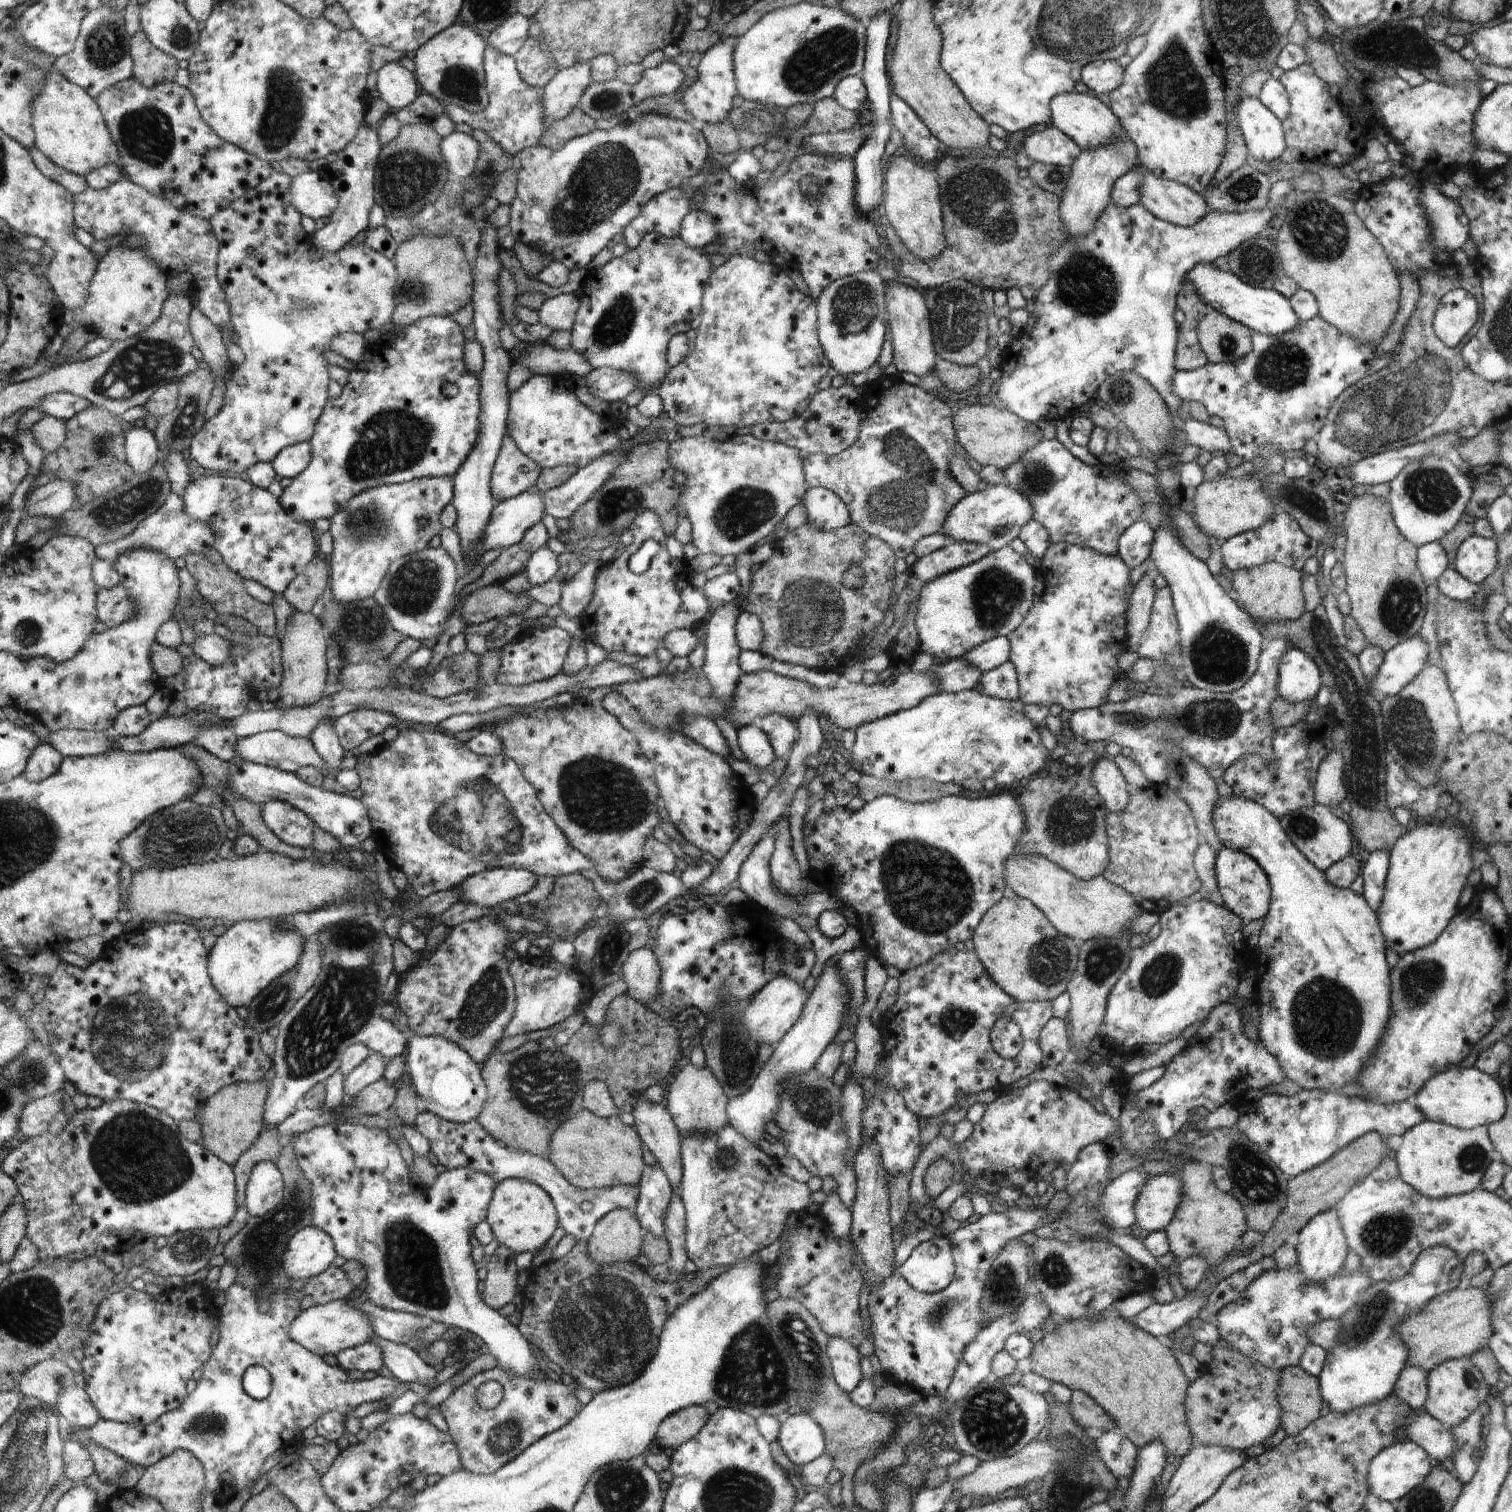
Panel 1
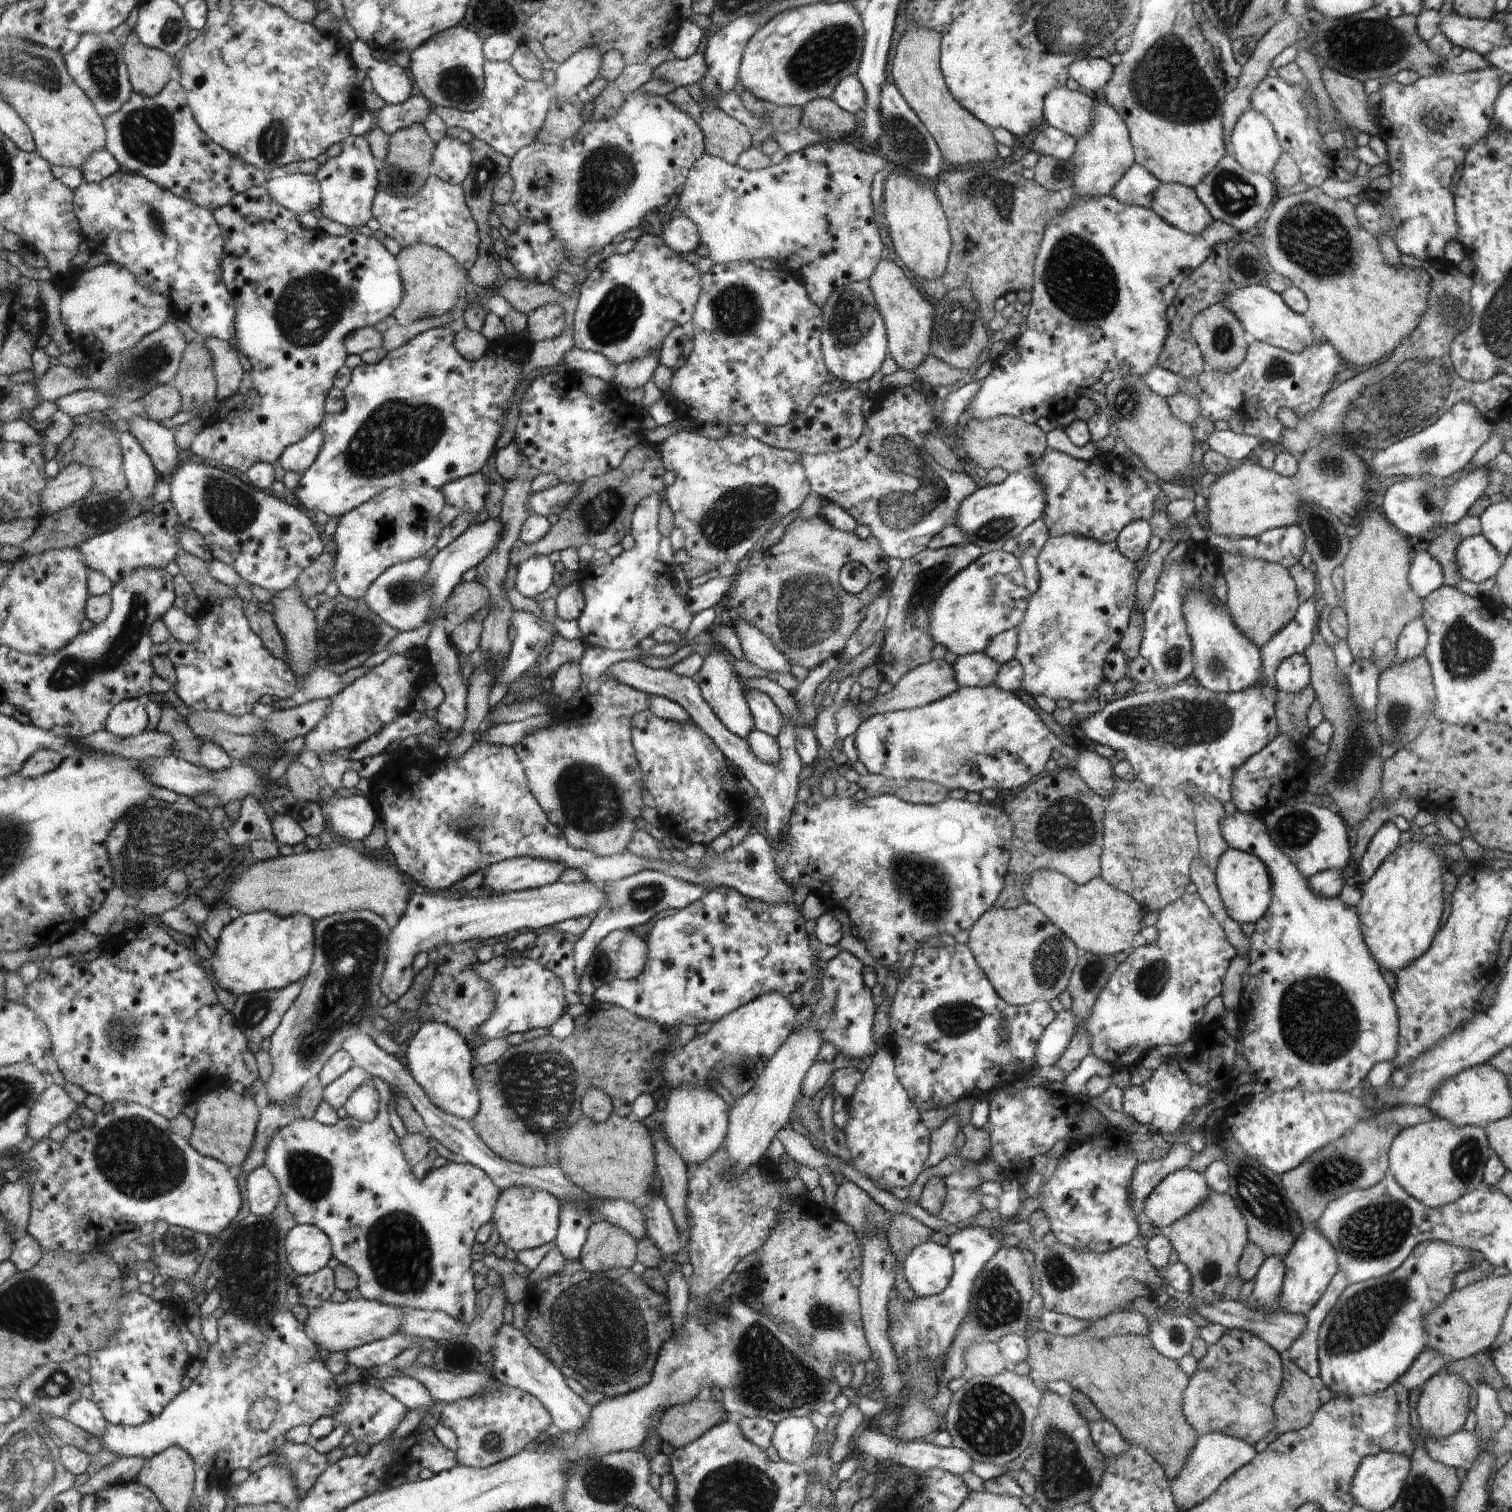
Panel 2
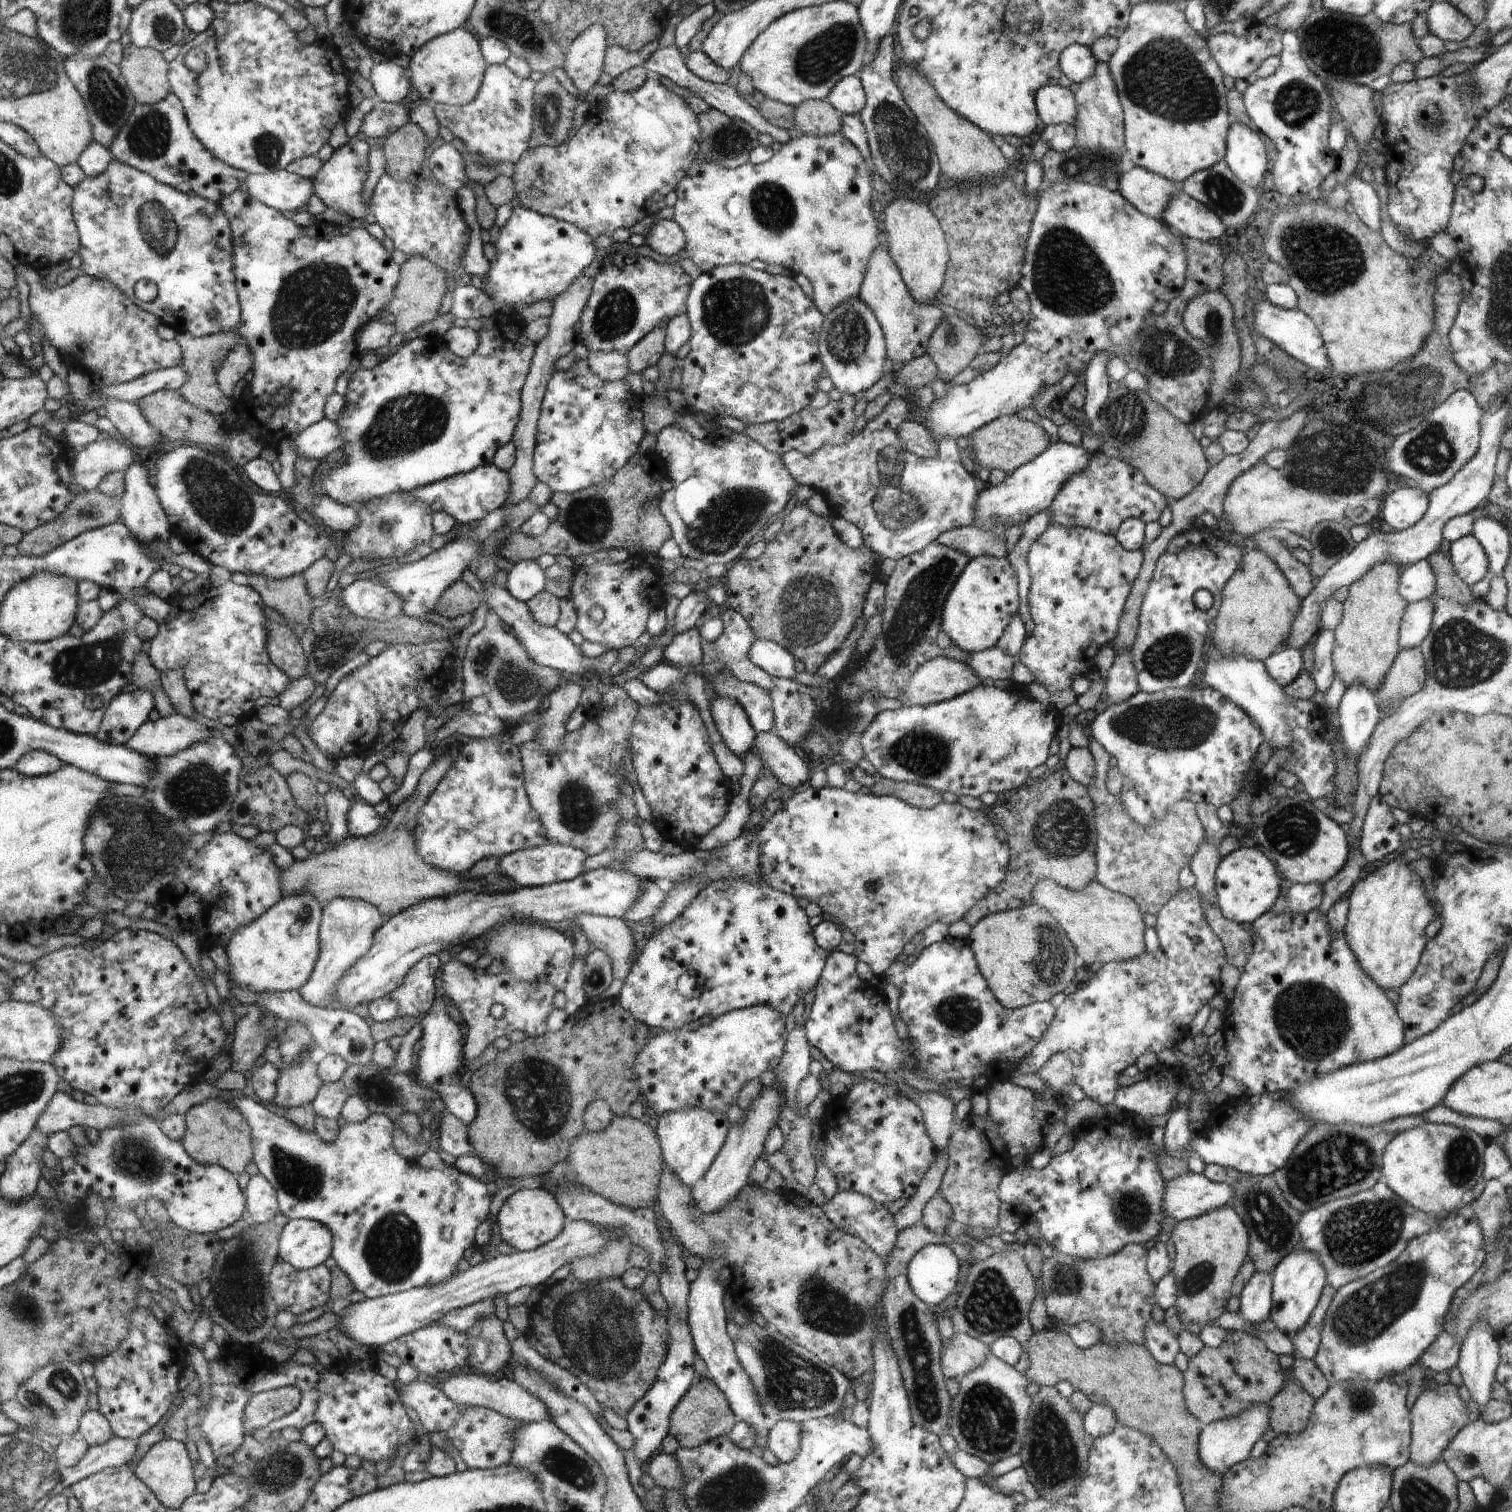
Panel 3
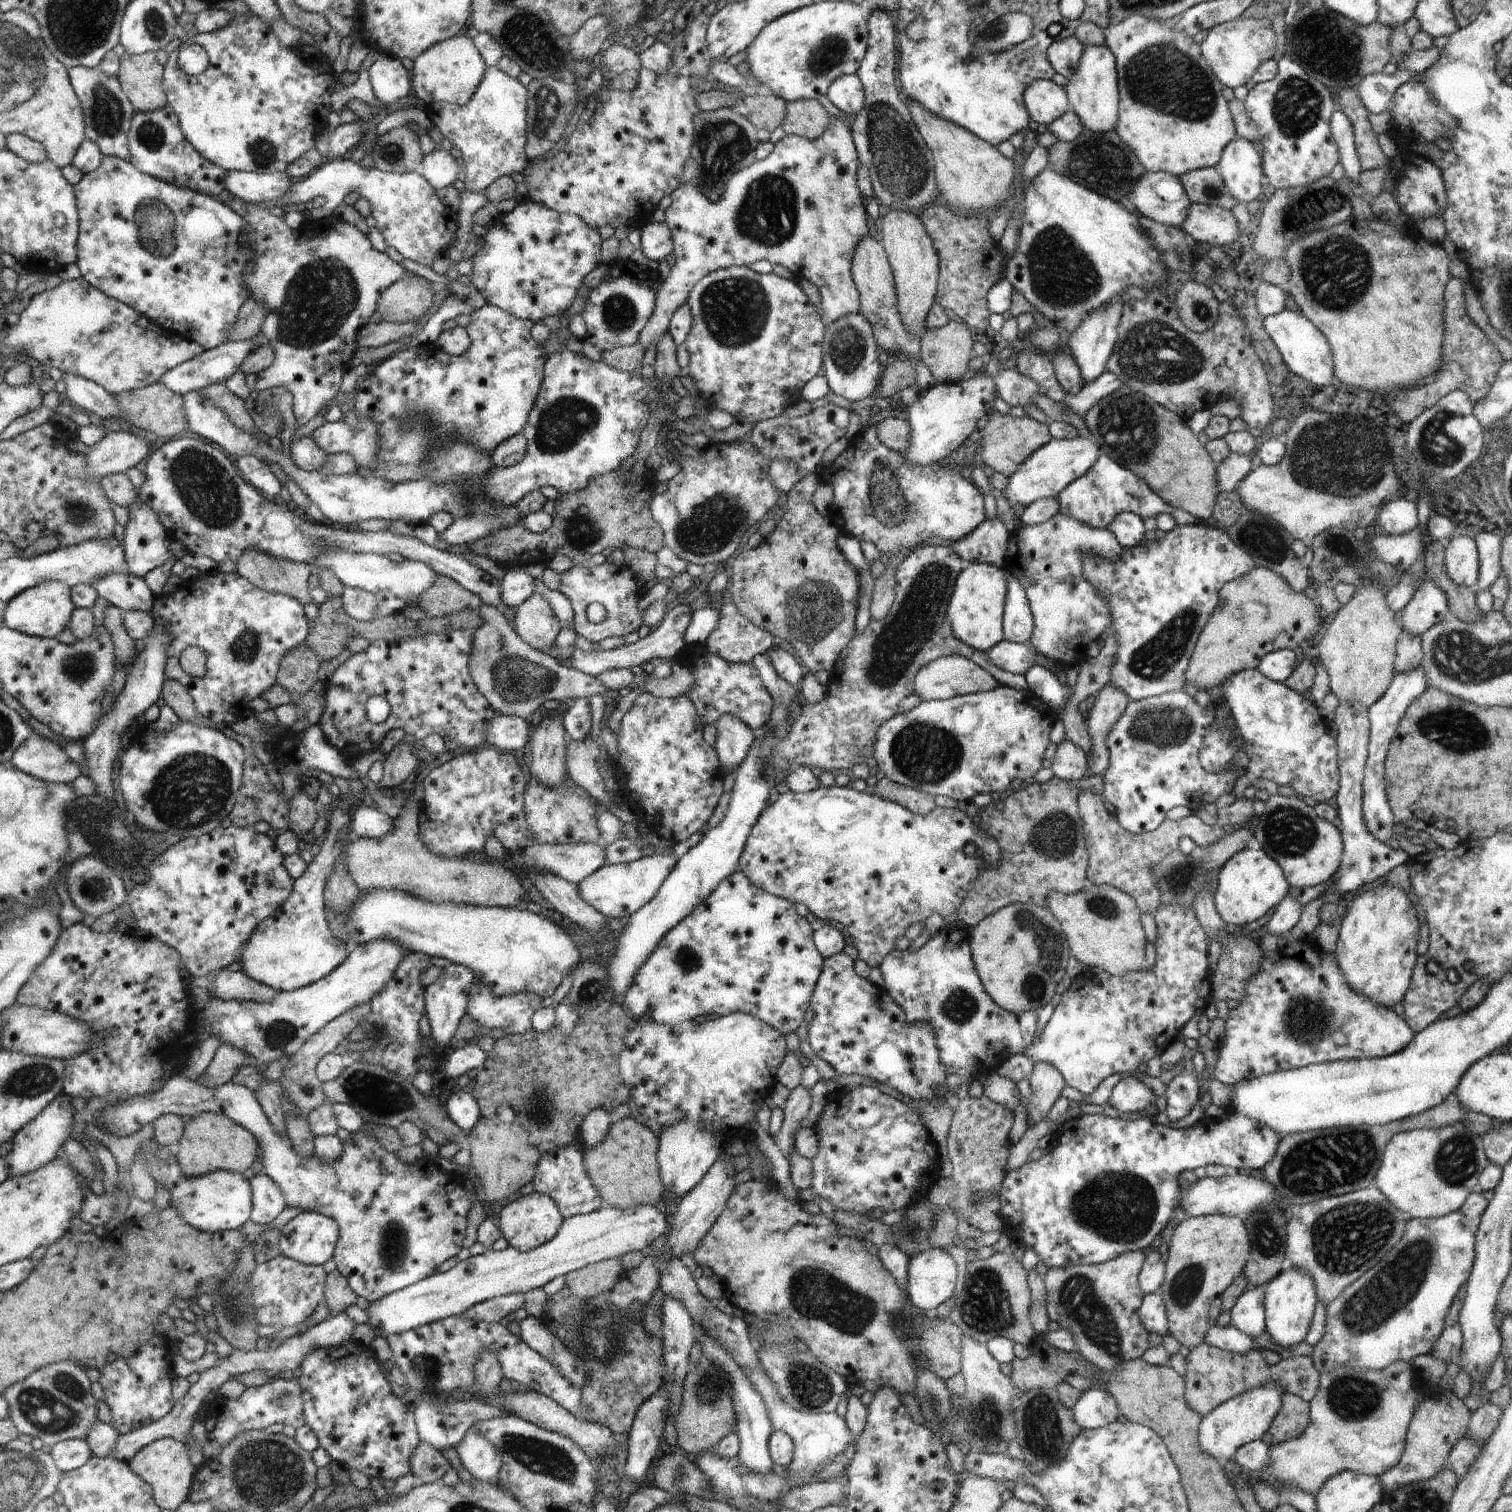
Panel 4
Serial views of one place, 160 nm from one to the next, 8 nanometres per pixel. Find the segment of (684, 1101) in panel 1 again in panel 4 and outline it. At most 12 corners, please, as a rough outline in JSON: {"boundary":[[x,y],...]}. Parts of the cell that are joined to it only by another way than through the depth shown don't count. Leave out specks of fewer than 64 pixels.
{"boundary":[[696,1121],[662,1128],[659,1169],[669,1193],[702,1182],[720,1154]]}

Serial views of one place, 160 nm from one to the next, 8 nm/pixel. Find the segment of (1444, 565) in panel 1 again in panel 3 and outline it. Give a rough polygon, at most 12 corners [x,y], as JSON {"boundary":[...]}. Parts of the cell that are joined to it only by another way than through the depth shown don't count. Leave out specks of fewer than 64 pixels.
{"boundary":[[1428,559],[1400,573],[1406,602],[1432,600],[1437,580]]}

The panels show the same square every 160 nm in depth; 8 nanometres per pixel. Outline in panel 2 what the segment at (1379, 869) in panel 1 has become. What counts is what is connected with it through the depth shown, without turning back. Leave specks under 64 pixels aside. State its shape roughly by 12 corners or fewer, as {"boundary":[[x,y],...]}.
{"boundary":[[1388,821],[1358,860],[1358,885],[1367,883],[1400,844],[1400,831]]}

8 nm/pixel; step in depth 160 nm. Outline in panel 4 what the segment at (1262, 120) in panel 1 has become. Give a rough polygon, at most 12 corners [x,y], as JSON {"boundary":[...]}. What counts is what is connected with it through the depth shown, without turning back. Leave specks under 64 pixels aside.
{"boundary":[[1237,136],[1218,167],[1239,203],[1262,197],[1263,158]]}

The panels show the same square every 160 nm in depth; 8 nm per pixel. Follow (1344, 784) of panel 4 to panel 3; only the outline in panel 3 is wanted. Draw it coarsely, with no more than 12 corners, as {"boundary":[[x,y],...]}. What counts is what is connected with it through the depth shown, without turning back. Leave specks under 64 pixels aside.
{"boundary":[[1351,684],[1337,706],[1340,739],[1356,760],[1382,713],[1375,693]]}

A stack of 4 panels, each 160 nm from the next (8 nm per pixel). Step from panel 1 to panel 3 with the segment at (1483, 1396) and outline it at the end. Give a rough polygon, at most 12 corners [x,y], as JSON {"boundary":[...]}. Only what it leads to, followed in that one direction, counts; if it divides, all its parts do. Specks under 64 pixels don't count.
{"boundary":[[1452,1383],[1425,1389],[1411,1411],[1410,1461],[1429,1465],[1468,1423]]}

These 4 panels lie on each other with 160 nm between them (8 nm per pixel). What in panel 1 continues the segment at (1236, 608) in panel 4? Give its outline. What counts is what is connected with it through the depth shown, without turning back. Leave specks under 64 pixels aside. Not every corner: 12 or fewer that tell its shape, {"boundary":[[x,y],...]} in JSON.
{"boundary":[[1269,562],[1233,571],[1256,626],[1305,611],[1302,573]]}

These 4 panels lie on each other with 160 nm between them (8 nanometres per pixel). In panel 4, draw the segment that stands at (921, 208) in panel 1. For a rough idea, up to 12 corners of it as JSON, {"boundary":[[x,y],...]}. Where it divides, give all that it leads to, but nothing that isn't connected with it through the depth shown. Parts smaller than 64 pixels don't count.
{"boundary":[[912,211],[882,217],[882,242],[909,331],[925,330],[940,266]]}

